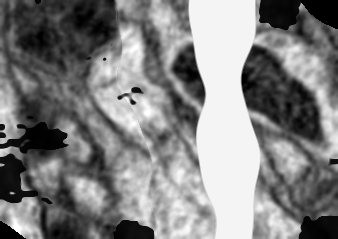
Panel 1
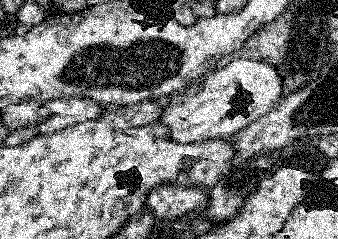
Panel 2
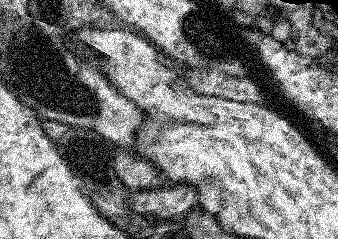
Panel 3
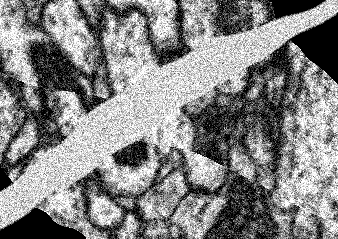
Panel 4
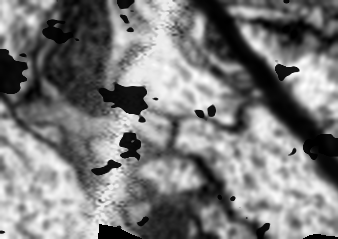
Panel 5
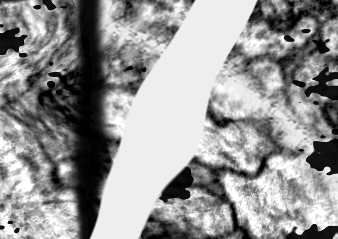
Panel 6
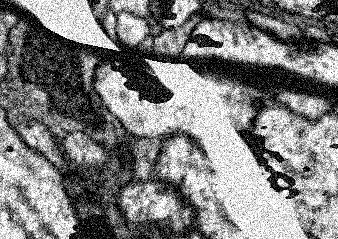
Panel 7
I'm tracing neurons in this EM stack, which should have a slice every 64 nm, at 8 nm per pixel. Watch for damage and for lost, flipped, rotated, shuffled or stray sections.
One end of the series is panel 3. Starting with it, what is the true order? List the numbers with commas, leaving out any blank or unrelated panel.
3, 2, 1, 5, 7, 4, 6

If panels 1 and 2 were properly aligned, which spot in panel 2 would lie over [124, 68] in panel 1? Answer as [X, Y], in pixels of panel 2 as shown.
[216, 98]

